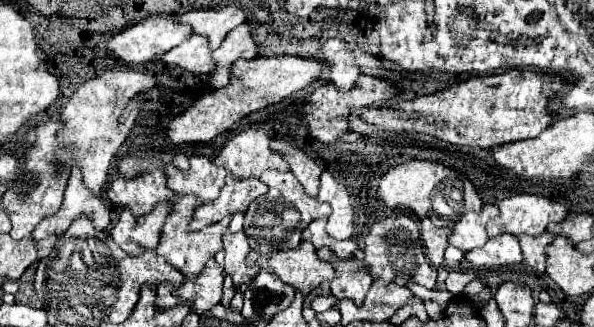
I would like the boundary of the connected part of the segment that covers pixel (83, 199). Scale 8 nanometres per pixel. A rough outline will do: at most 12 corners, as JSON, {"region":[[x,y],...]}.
{"region":[[73,167],[61,209],[31,235],[39,241],[65,233],[79,215],[97,229],[111,223],[111,203],[91,195]]}

